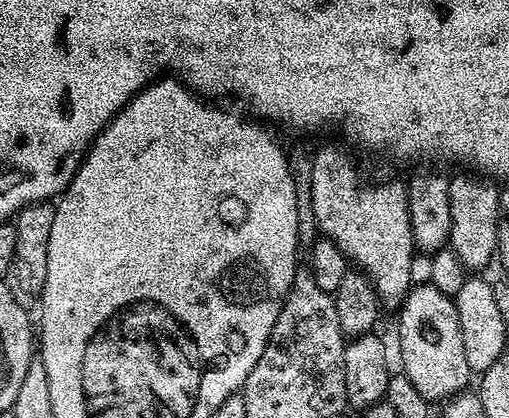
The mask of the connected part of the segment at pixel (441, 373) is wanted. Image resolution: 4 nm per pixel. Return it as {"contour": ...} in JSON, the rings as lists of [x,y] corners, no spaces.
{"contour":[[[430,285],[412,286],[410,293],[398,308],[399,314],[399,351],[403,354],[402,374],[413,381],[417,393],[428,401],[446,401],[453,395],[468,386],[467,383],[473,379],[473,372],[469,369],[469,361],[465,361],[465,345],[461,341],[461,325],[457,321],[457,309],[452,296],[441,293],[441,289]]]}

